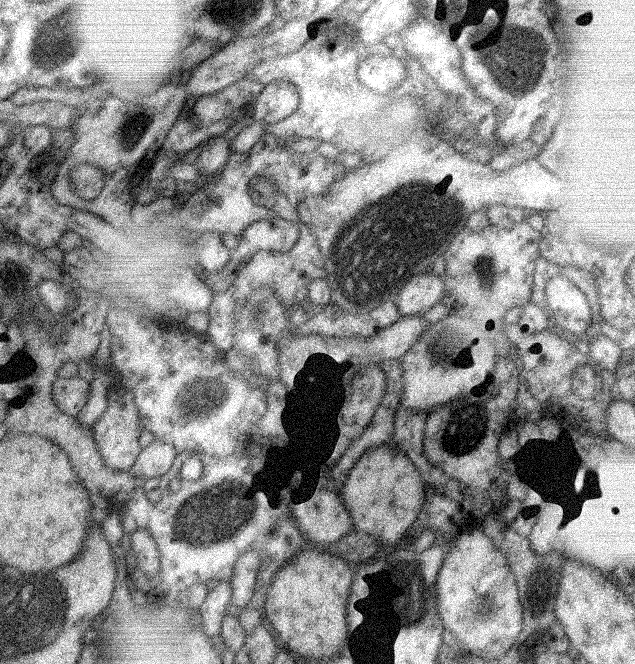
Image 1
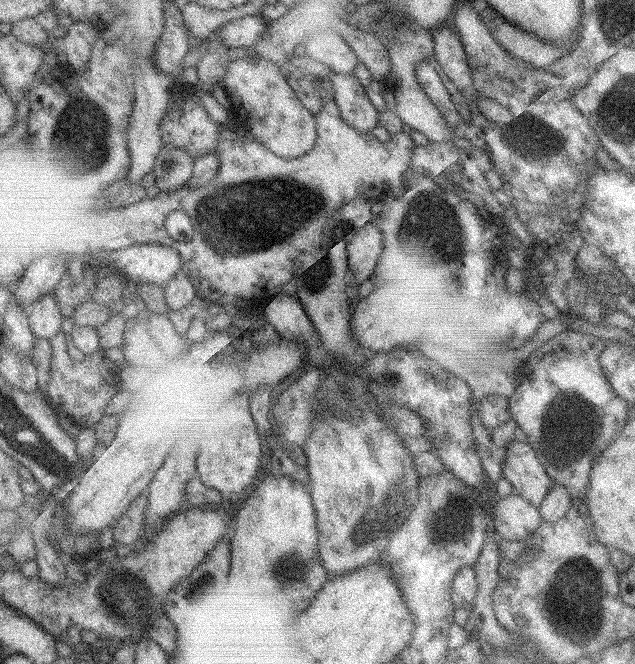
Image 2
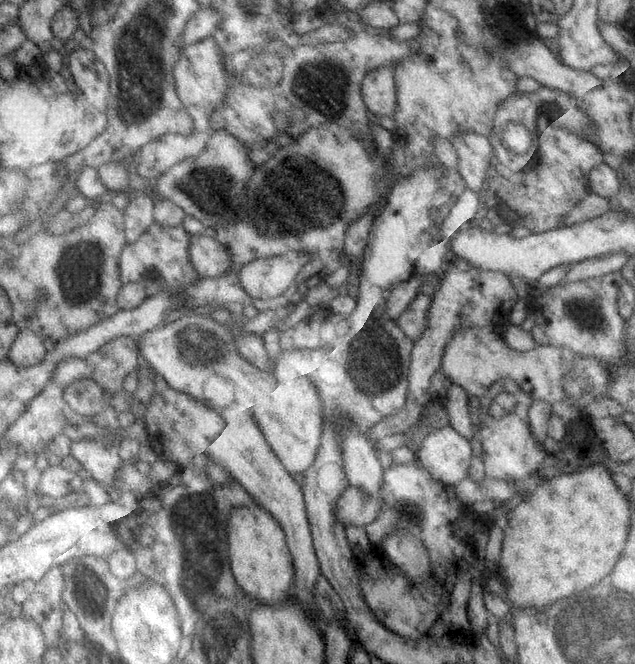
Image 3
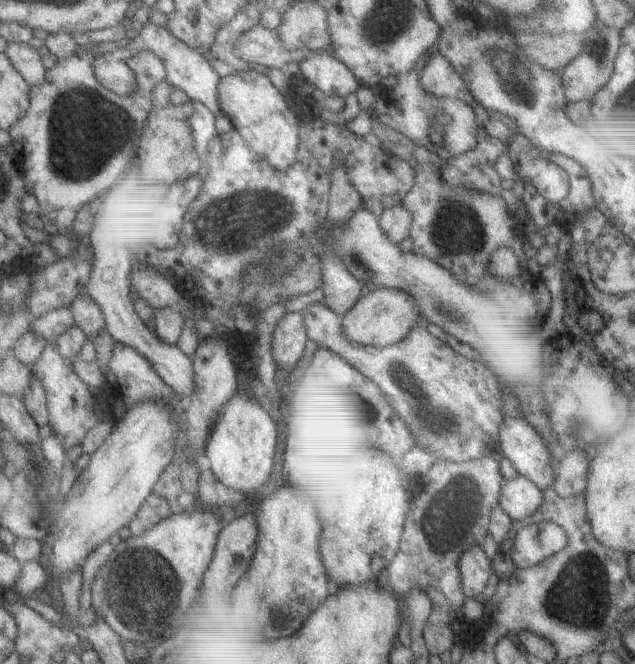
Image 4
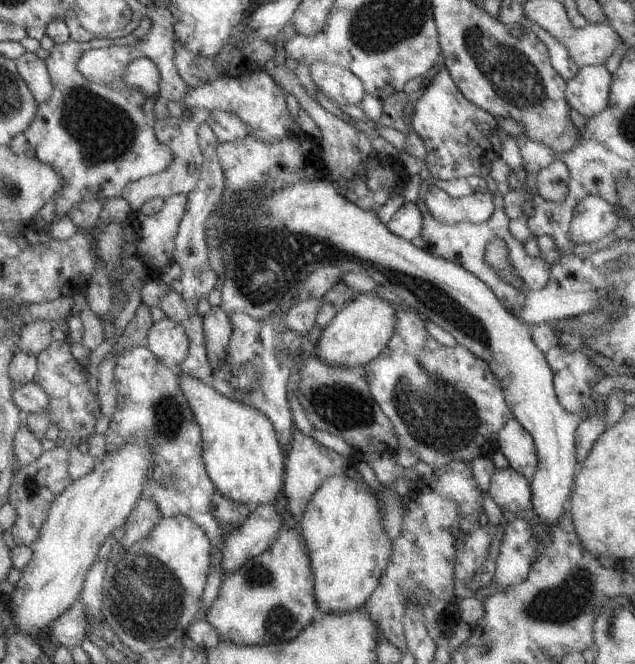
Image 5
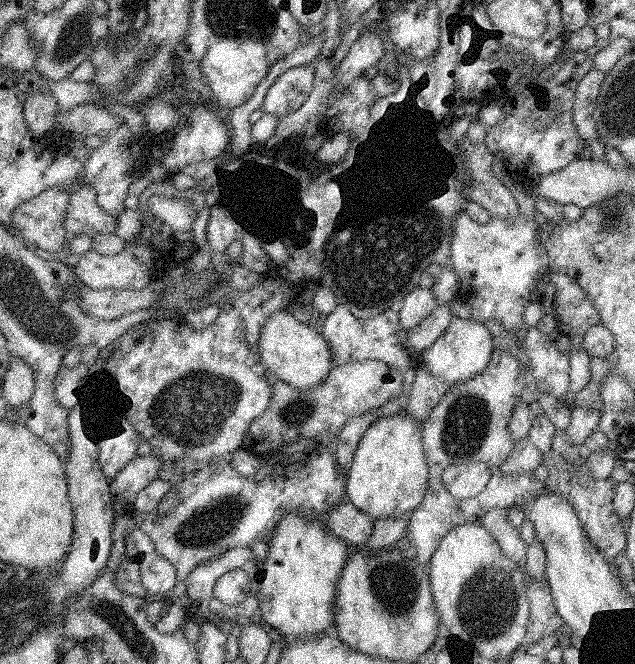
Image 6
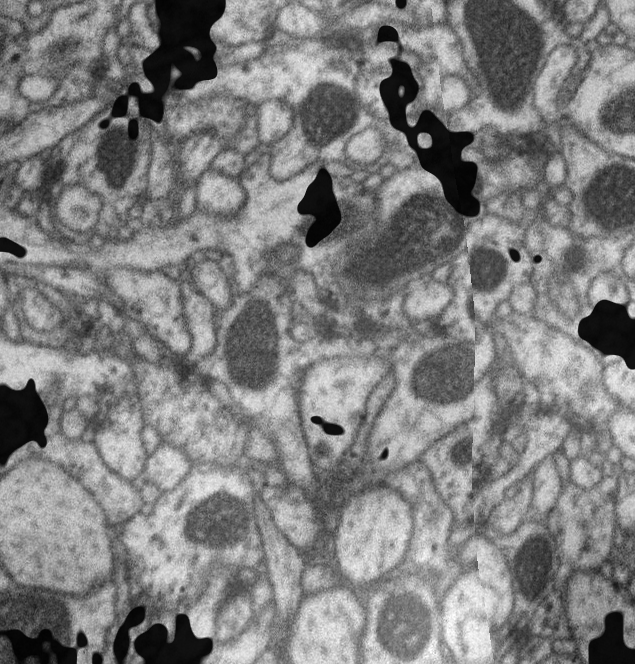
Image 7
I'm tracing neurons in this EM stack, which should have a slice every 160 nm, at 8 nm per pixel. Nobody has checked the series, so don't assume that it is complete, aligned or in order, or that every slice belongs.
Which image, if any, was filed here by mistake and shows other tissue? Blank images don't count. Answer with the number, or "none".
none

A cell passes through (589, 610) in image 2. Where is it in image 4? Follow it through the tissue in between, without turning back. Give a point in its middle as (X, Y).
(573, 599)

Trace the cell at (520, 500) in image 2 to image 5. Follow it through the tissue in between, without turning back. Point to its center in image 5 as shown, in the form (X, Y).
(511, 492)

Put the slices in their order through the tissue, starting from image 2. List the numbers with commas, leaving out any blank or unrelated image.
2, 4, 5, 6, 1, 7, 3

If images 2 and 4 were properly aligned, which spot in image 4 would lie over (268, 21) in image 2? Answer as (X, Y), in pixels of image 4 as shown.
(254, 32)

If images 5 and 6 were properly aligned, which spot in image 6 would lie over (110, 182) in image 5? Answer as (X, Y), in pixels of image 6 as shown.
(524, 182)

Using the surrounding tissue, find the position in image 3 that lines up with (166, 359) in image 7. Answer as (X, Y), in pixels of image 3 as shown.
(456, 354)

